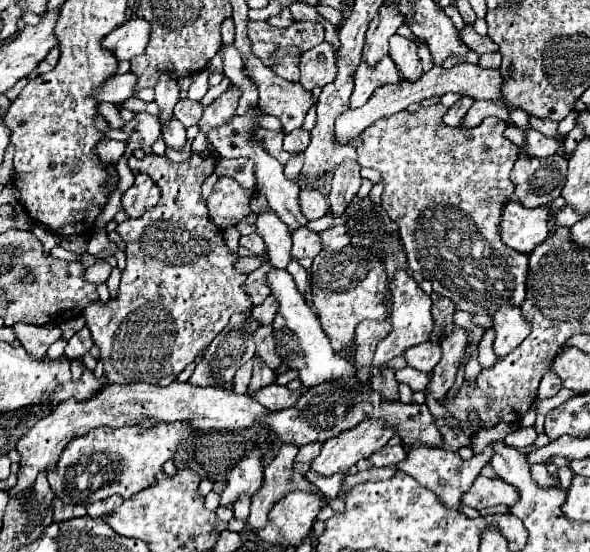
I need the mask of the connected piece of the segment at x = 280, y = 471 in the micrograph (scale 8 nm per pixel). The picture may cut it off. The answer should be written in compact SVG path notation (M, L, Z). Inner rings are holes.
M283 445L279 455L265 467L265 477L263 477L263 487L251 497L251 515L247 519L247 525L251 531L263 529L269 521L269 511L273 505L283 499L291 491L305 489L309 493L321 493L313 483L309 483L303 475L293 473L291 465L297 455L295 445Z

